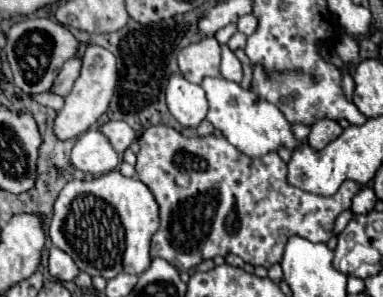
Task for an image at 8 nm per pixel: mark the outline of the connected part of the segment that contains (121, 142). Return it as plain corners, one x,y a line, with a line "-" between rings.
110,120
110,122
106,122
106,124
100,126
100,132
108,138
108,142
112,144
112,148
118,154
122,154
130,146
130,142
136,138
136,132
126,122
114,122
114,120

